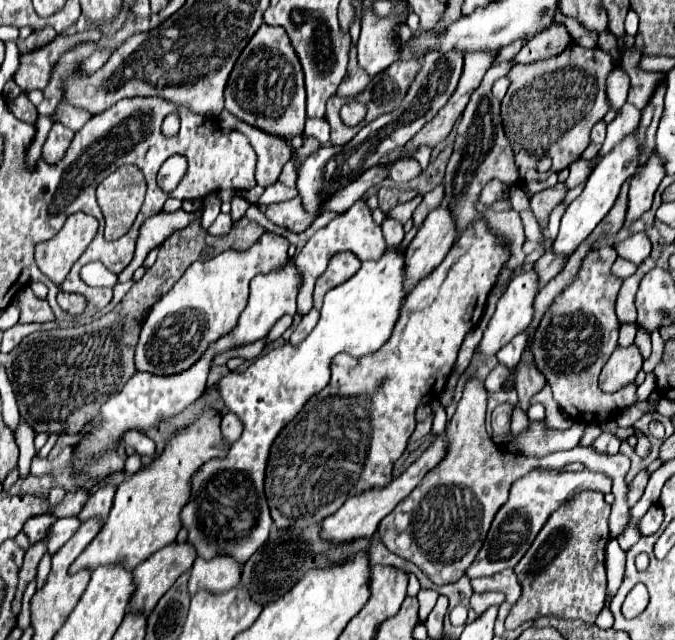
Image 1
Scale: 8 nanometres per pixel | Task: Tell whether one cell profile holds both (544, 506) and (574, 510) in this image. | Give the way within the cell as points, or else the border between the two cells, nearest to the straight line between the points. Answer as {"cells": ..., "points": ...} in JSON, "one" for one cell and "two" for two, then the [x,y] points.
{"cells":"two","points":[[539,533],[548,521],[548,518],[560,506],[563,506],[583,491],[593,490]]}

